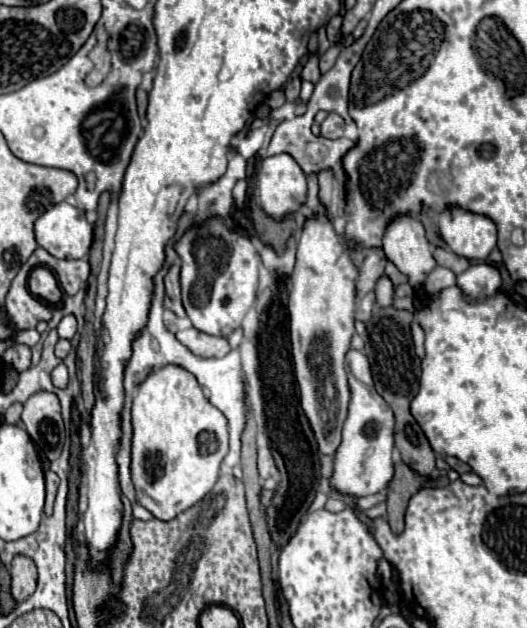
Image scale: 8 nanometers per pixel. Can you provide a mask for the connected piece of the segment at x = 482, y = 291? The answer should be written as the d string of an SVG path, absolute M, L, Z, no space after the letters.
M474 263L458 275L456 283L472 301L482 301L484 295L490 297L500 289L502 275L492 263Z

